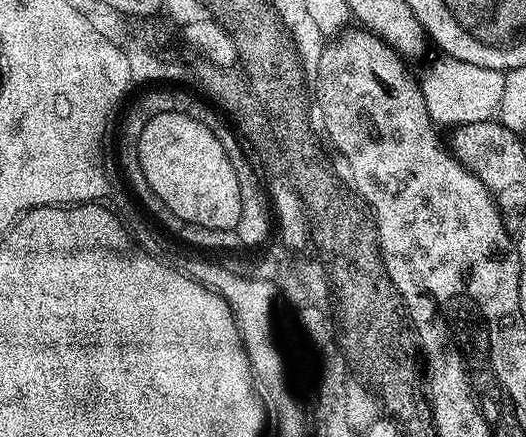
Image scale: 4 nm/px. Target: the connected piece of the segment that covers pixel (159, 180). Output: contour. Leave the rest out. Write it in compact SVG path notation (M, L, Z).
M163 113L149 119L145 129L141 132L139 145L140 163L149 185L157 193L165 207L183 221L184 225L196 224L197 226L235 230L241 214L240 184L237 183L236 172L229 163L221 141L213 135L213 131L191 119L185 113Z

